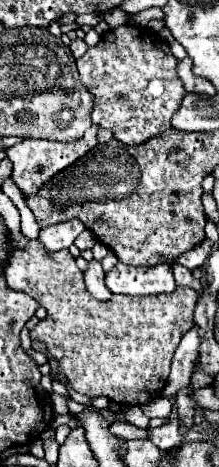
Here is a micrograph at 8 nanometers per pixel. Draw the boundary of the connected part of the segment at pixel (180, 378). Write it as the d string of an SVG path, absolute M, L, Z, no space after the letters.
M194 325L190 331L186 332L177 347L172 359L168 383L162 391L162 395L170 401L176 399L176 393L184 387L190 385L192 376L192 367L194 361L198 359L198 347L200 346L200 337L198 327Z

